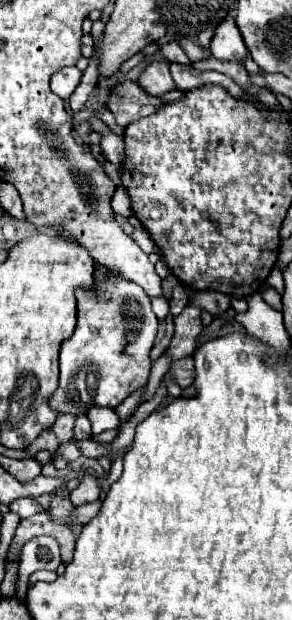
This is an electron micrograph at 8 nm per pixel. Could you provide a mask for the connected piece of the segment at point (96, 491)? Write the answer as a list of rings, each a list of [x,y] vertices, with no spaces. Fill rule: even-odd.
[[[84,476],[80,486],[76,490],[72,490],[72,494],[70,494],[70,500],[74,506],[86,504],[86,502],[96,502],[98,498],[100,498],[100,486],[98,486],[98,480],[92,476]]]

